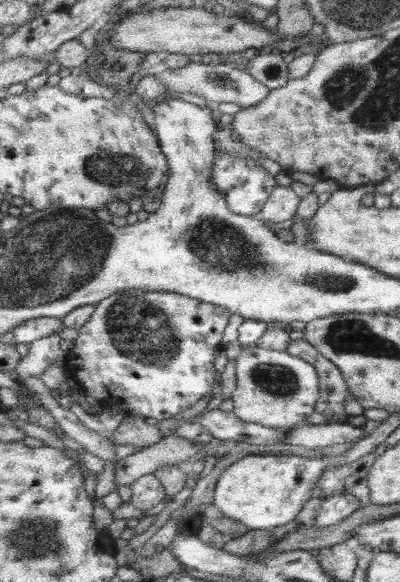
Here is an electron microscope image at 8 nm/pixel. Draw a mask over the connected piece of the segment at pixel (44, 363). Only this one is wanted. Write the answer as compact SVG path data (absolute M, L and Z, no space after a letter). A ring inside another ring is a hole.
M59 331L29 345L28 353L17 366L18 381L25 382L33 375L41 376L49 364L57 363L67 368L68 352L61 350Z

